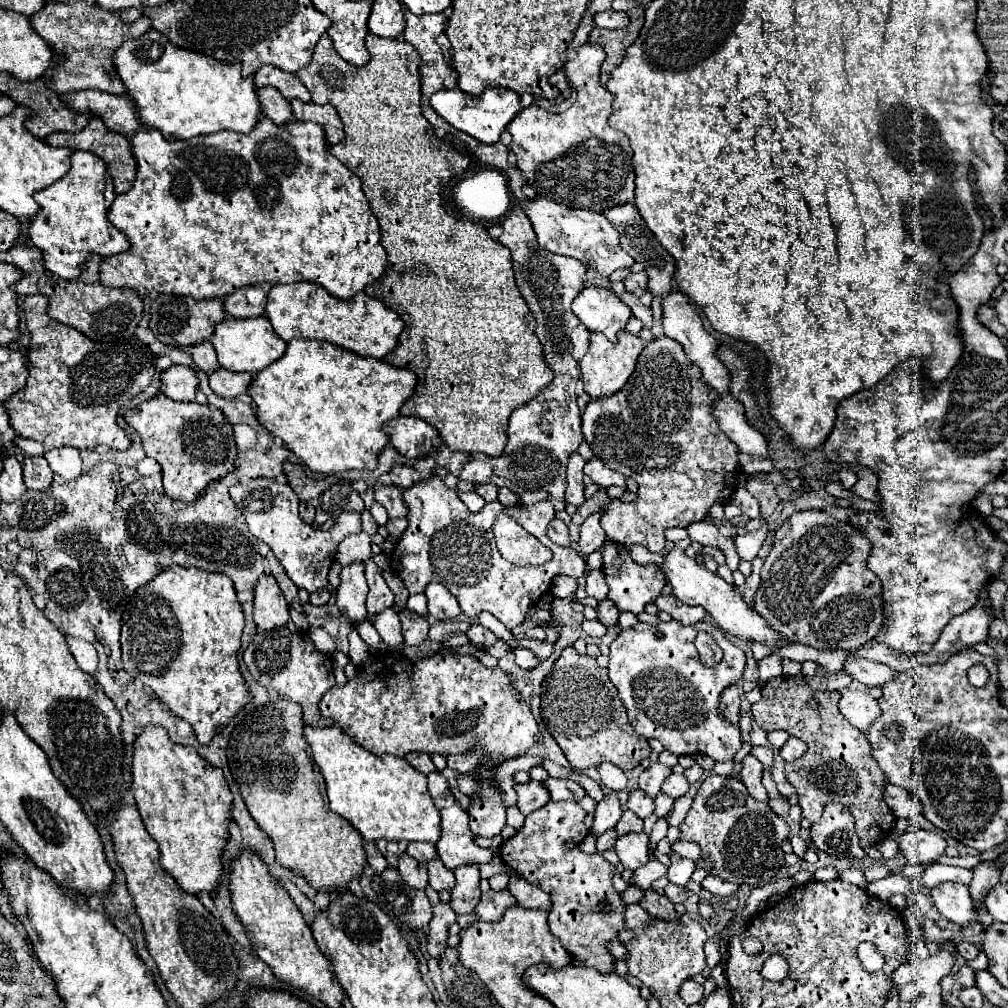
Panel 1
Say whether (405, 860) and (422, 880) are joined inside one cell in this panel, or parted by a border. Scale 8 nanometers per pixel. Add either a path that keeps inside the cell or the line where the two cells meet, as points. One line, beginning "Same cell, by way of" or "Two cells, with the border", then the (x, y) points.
Same cell, by way of (421, 881)

